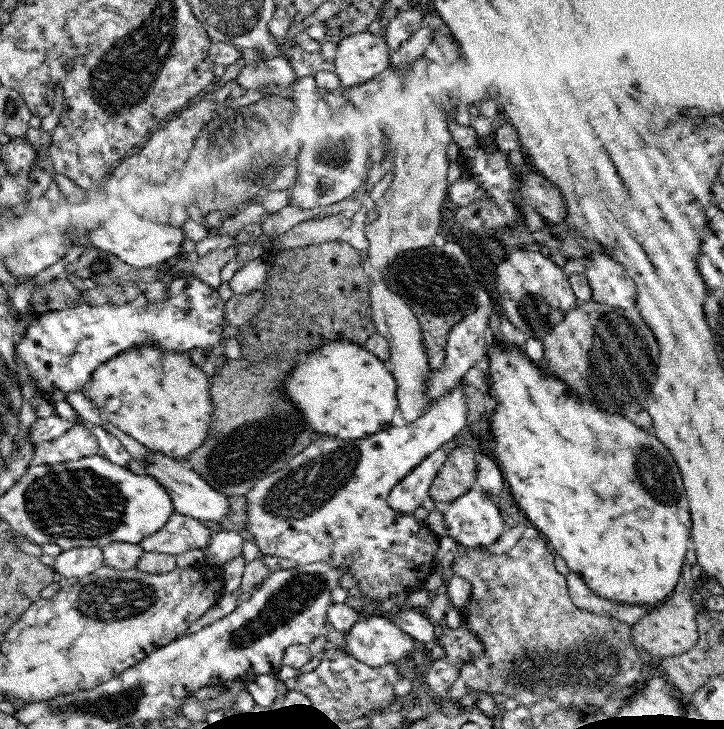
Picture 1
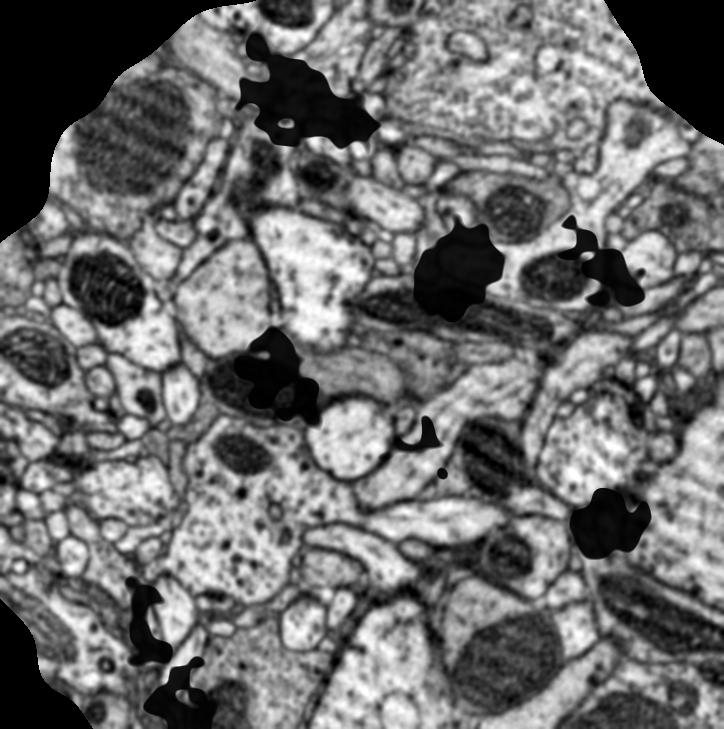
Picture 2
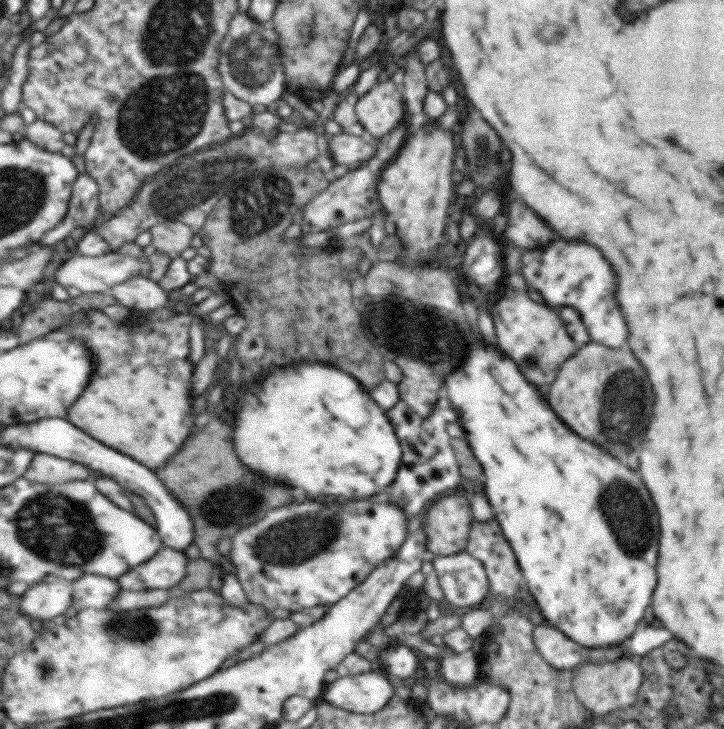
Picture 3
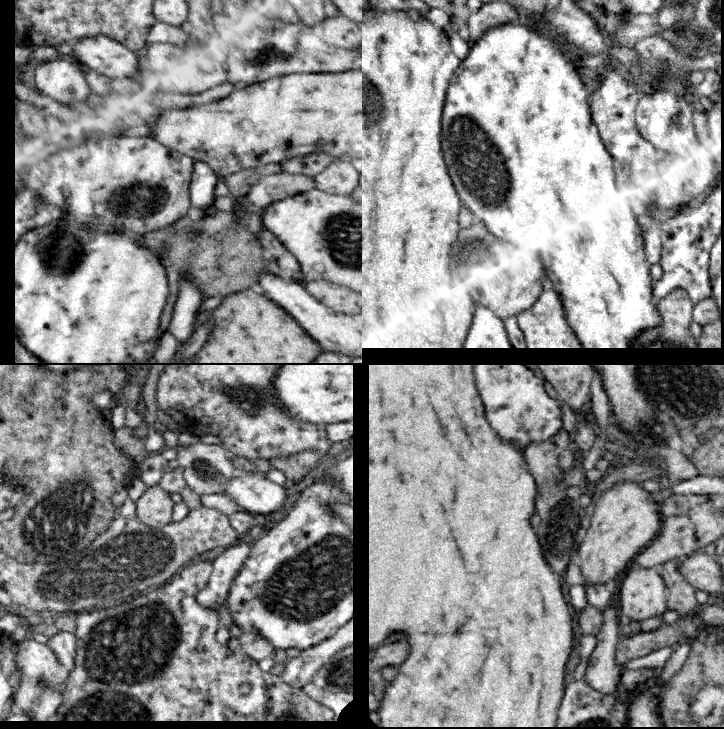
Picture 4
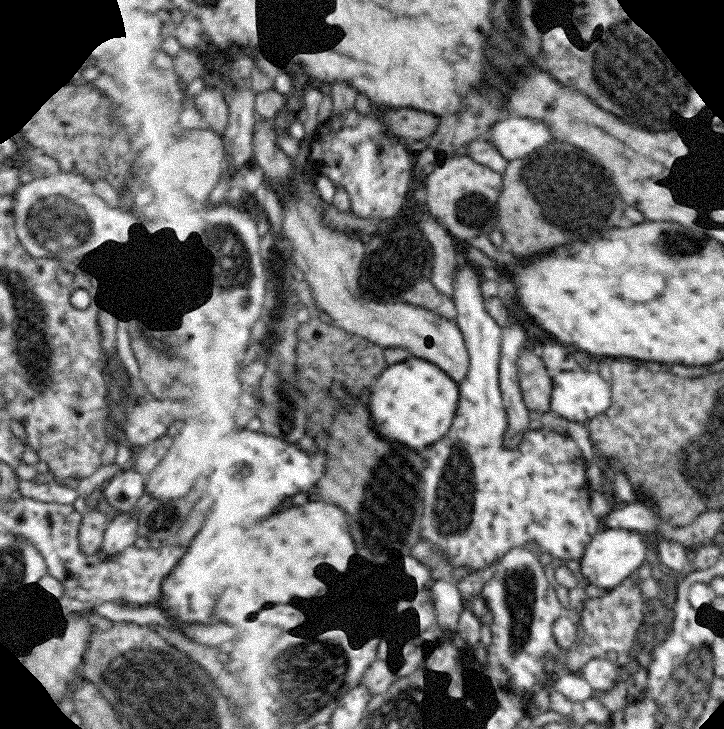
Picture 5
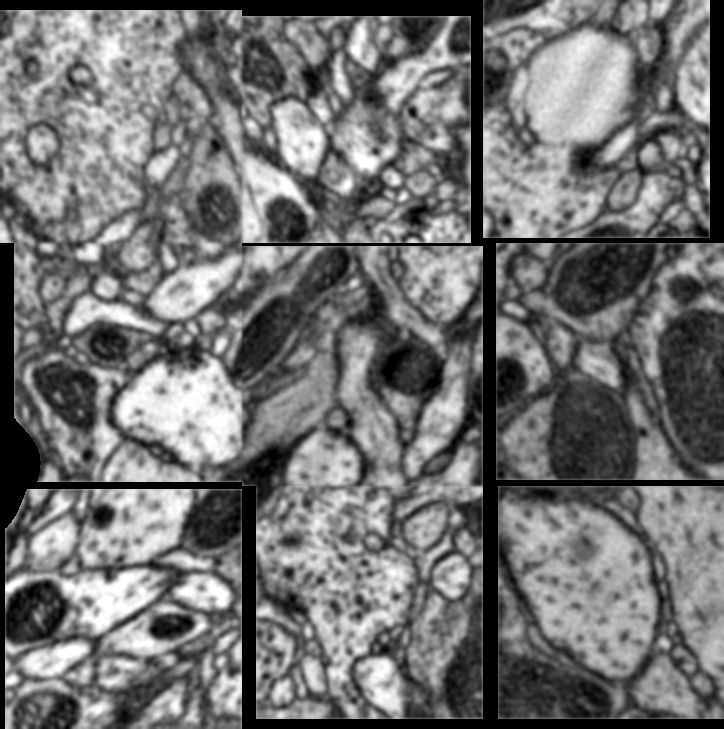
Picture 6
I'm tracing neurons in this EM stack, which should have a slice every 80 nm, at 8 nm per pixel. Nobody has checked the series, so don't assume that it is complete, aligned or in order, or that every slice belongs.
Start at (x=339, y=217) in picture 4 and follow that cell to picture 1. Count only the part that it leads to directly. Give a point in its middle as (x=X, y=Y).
(x=87, y=503)

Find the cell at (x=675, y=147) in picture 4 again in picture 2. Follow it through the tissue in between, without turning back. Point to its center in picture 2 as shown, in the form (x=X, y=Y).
(x=302, y=625)

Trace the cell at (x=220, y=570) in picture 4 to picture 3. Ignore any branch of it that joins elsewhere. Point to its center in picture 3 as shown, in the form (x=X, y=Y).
(x=84, y=208)

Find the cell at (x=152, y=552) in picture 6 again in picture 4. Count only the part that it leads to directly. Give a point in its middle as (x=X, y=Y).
(x=221, y=374)

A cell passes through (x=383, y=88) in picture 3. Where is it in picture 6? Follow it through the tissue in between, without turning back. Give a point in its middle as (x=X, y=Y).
(x=299, y=135)

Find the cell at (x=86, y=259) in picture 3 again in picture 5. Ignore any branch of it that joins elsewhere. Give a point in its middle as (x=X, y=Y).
(x=188, y=462)

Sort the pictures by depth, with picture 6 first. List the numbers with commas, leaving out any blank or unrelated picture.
6, 2, 5, 1, 3, 4

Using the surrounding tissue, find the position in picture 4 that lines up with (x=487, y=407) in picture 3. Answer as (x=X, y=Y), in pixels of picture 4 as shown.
(x=615, y=282)

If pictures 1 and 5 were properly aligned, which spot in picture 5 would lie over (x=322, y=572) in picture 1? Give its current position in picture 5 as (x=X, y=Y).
(x=521, y=549)

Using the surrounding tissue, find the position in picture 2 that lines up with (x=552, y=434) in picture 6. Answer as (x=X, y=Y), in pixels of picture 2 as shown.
(x=484, y=627)

